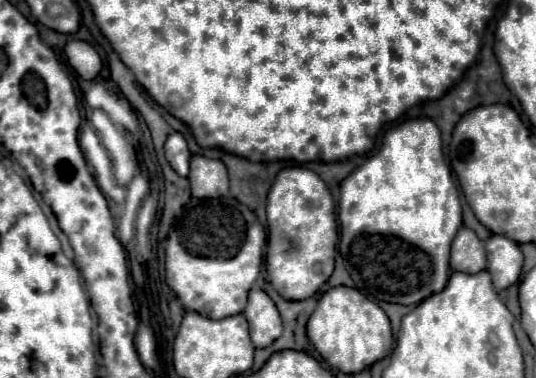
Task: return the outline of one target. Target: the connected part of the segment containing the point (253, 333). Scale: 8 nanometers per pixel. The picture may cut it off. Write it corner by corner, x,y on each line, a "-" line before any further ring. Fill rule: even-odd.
253,288
249,292
243,316
249,322
249,334
255,348
267,348
281,336
281,316
273,300
261,288

